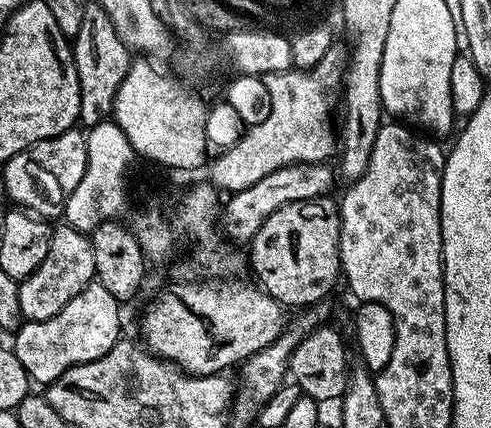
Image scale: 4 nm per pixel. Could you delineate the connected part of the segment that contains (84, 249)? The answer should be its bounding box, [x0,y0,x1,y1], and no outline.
[18,223,96,321]

